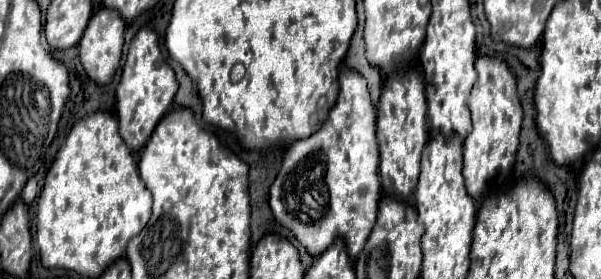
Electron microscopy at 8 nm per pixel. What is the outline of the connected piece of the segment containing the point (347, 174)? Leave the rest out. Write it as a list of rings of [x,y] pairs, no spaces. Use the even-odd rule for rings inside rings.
[[[343,67],[339,71],[339,97],[323,127],[311,137],[293,143],[285,153],[281,171],[271,185],[269,205],[275,219],[291,229],[313,257],[321,255],[335,239],[343,239],[349,257],[357,259],[375,225],[381,201],[375,119],[365,79],[357,71]]]

